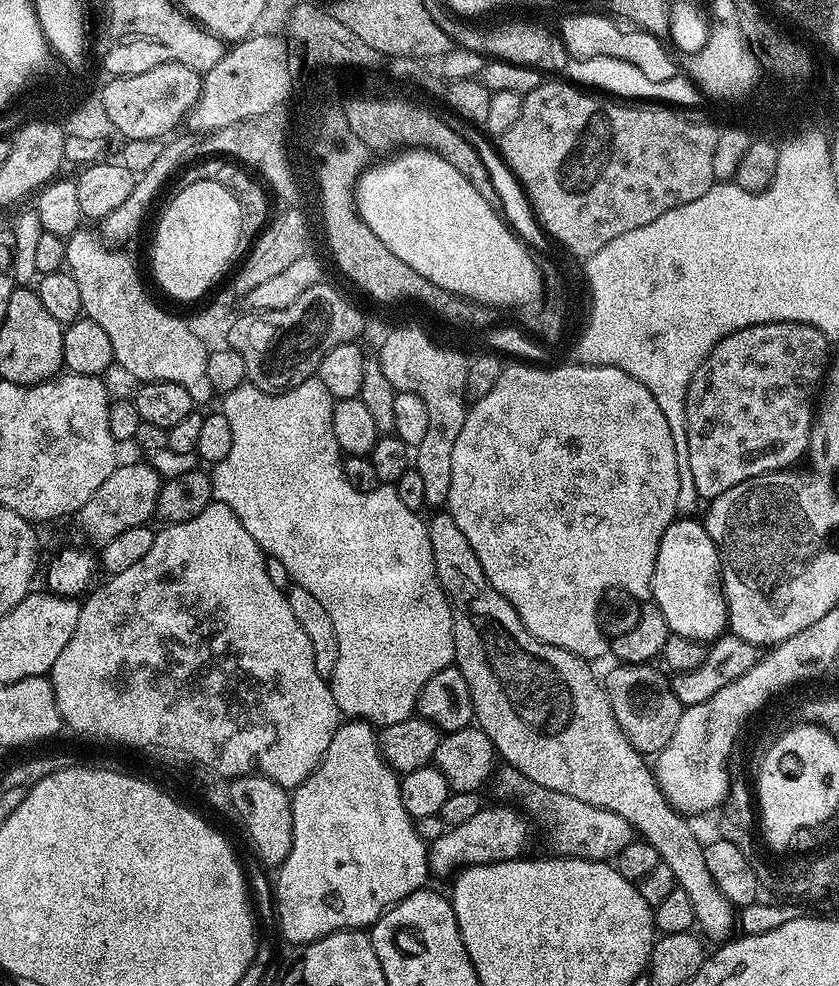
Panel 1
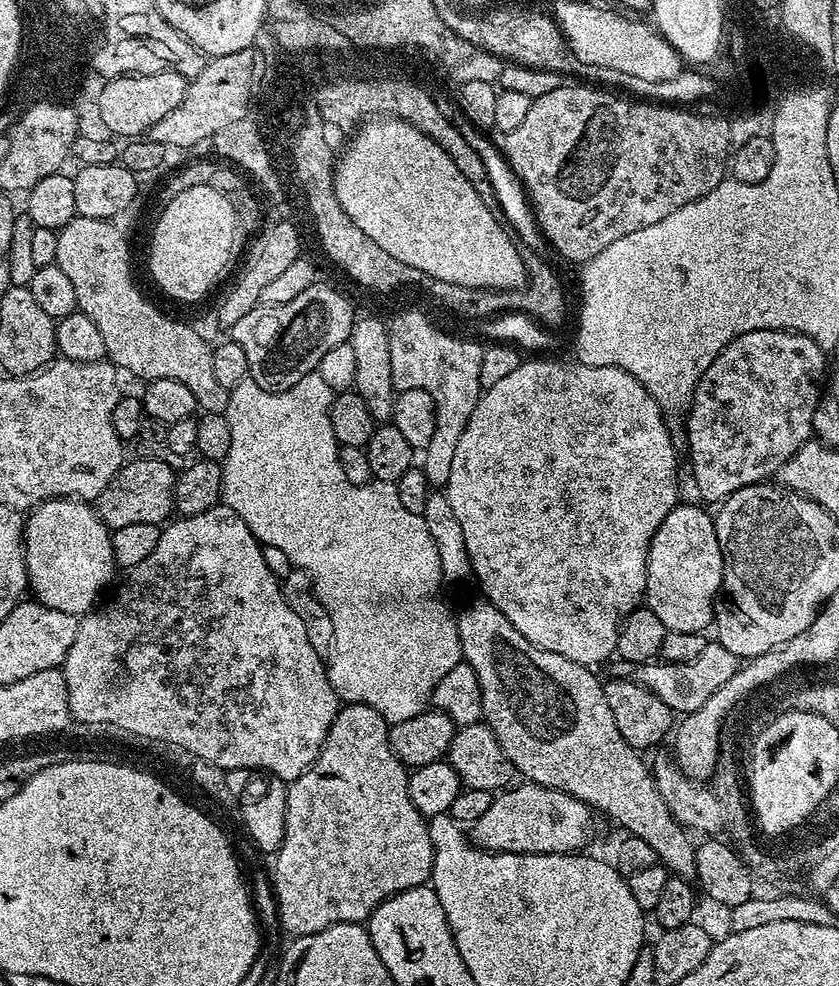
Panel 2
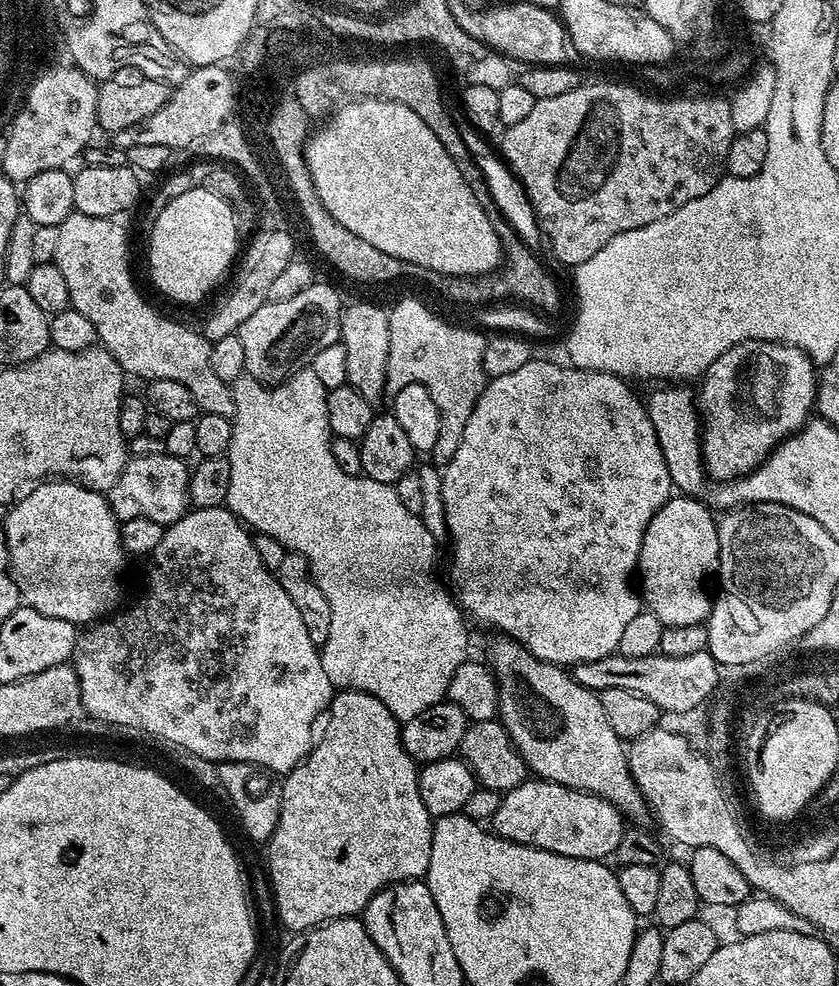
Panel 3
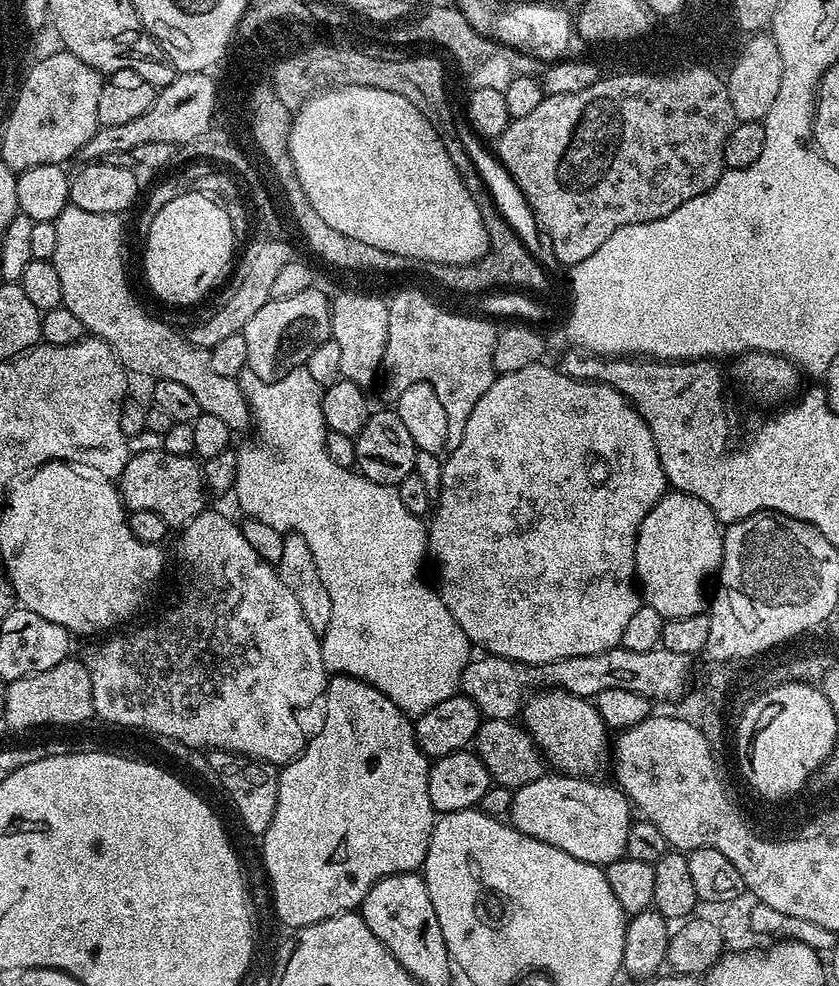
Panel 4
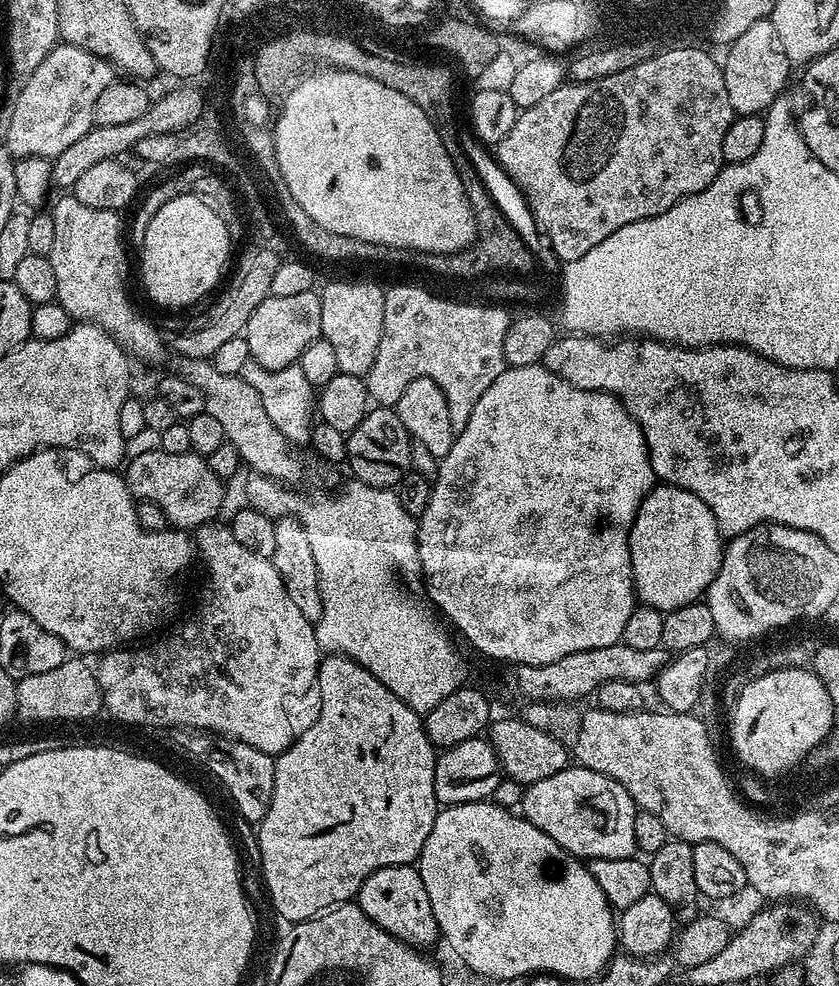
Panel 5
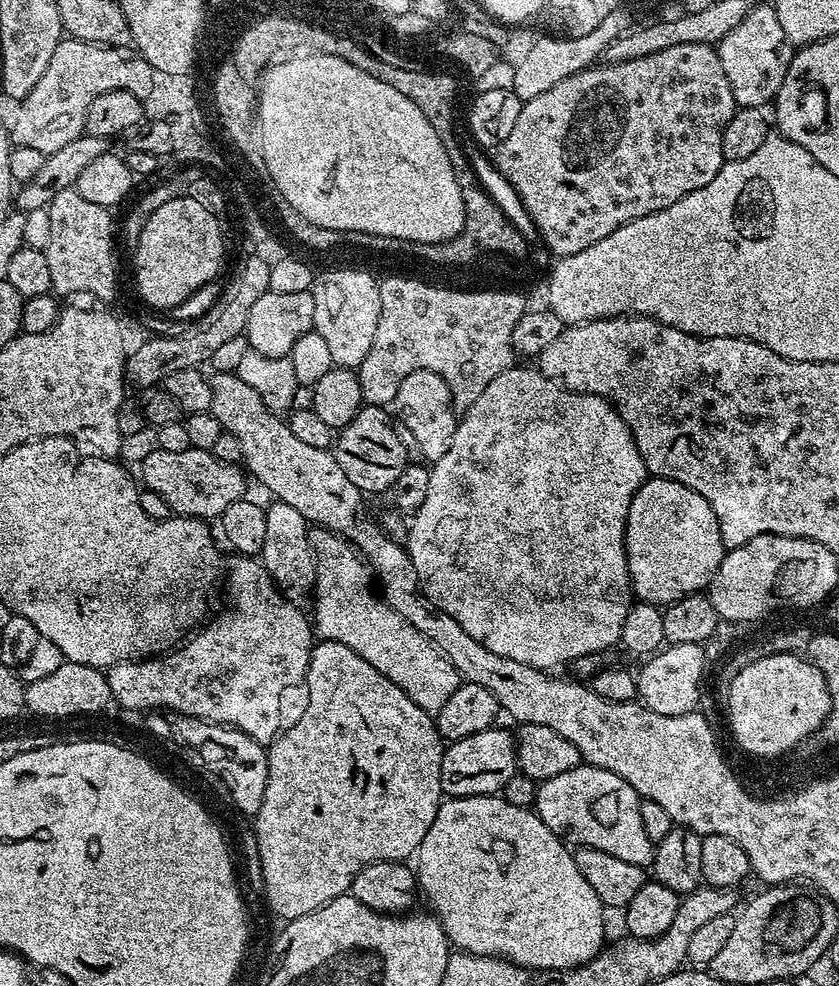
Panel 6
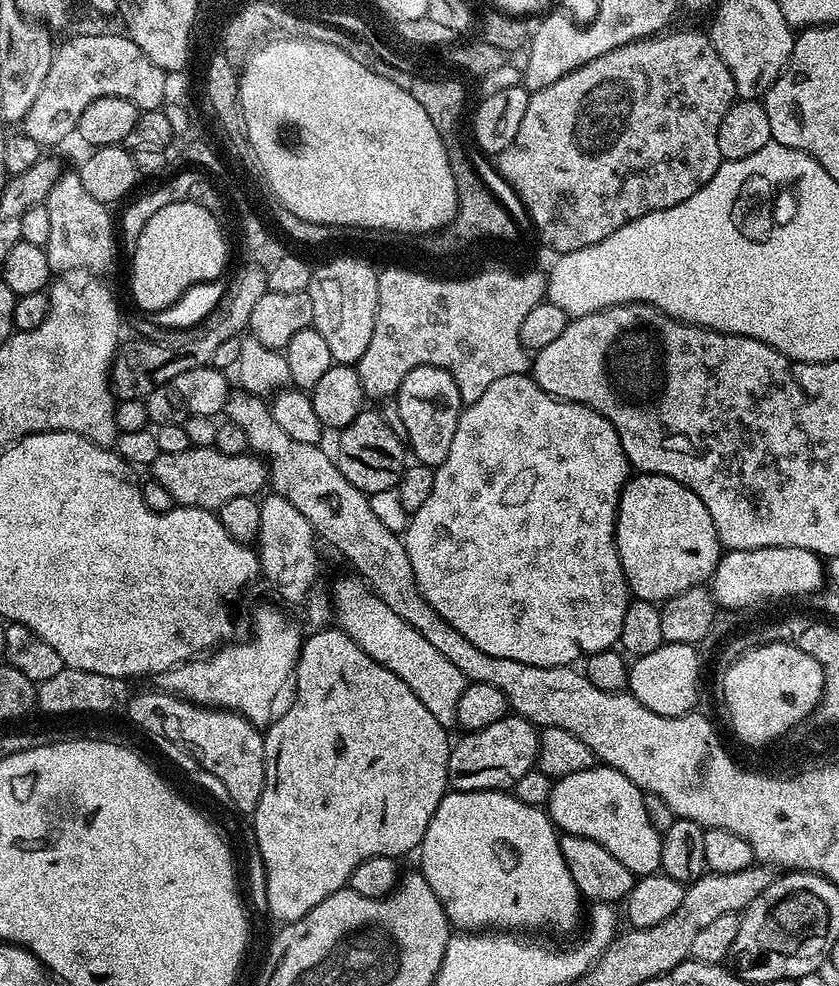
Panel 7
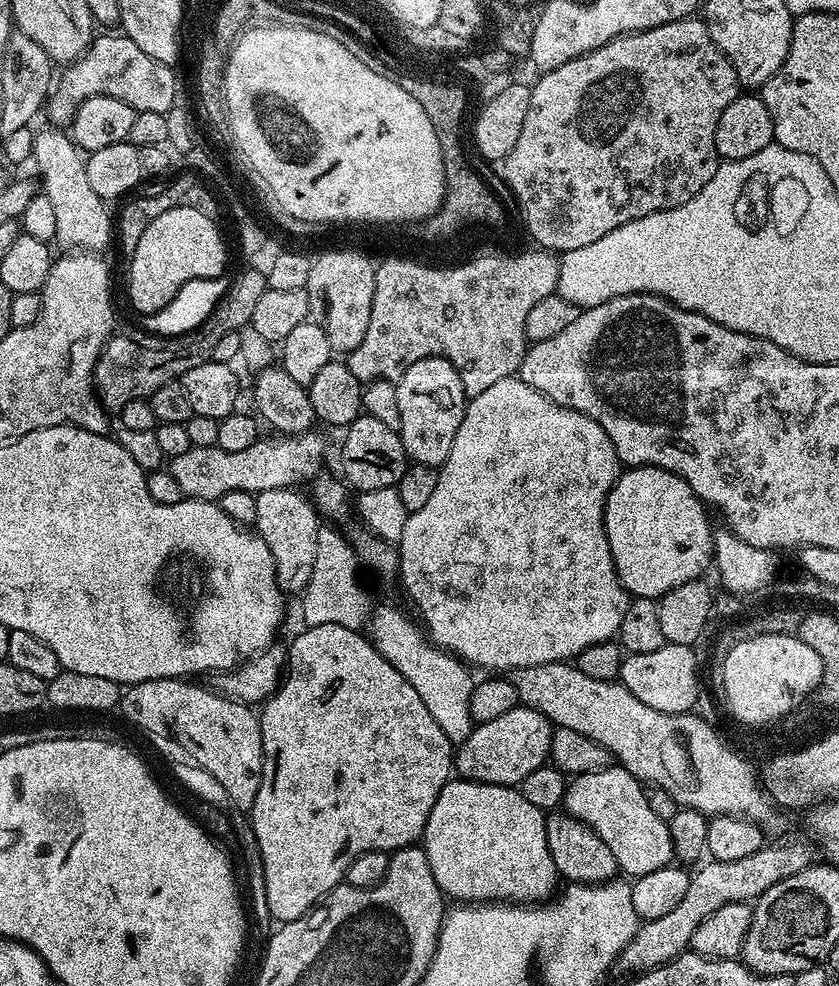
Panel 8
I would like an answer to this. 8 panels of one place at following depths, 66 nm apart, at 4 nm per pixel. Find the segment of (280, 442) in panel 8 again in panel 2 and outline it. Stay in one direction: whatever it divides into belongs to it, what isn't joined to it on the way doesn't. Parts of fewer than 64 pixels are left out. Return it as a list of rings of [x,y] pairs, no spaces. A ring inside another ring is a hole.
[[[129,459],[118,475],[102,490],[98,501],[100,521],[109,530],[122,526],[134,526],[137,522],[163,525],[173,515],[172,491],[176,485],[177,473],[164,460]]]

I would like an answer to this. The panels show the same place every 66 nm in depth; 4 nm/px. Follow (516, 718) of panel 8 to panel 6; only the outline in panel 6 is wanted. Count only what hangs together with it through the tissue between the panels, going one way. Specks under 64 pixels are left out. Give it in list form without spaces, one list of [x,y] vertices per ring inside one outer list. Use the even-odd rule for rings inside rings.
[[[501,726],[470,734],[470,738],[451,741],[442,758],[442,790],[444,796],[494,796],[503,793],[506,782],[518,775],[518,740]]]

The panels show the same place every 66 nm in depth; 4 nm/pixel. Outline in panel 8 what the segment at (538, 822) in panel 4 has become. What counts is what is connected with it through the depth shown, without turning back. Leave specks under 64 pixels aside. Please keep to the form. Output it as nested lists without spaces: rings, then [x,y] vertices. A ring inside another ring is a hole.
[[[613,766],[598,770],[598,774],[571,777],[562,808],[569,816],[586,822],[586,826],[610,846],[625,877],[645,876],[673,863],[668,821],[658,818],[658,814],[650,810],[641,781],[624,768]]]

